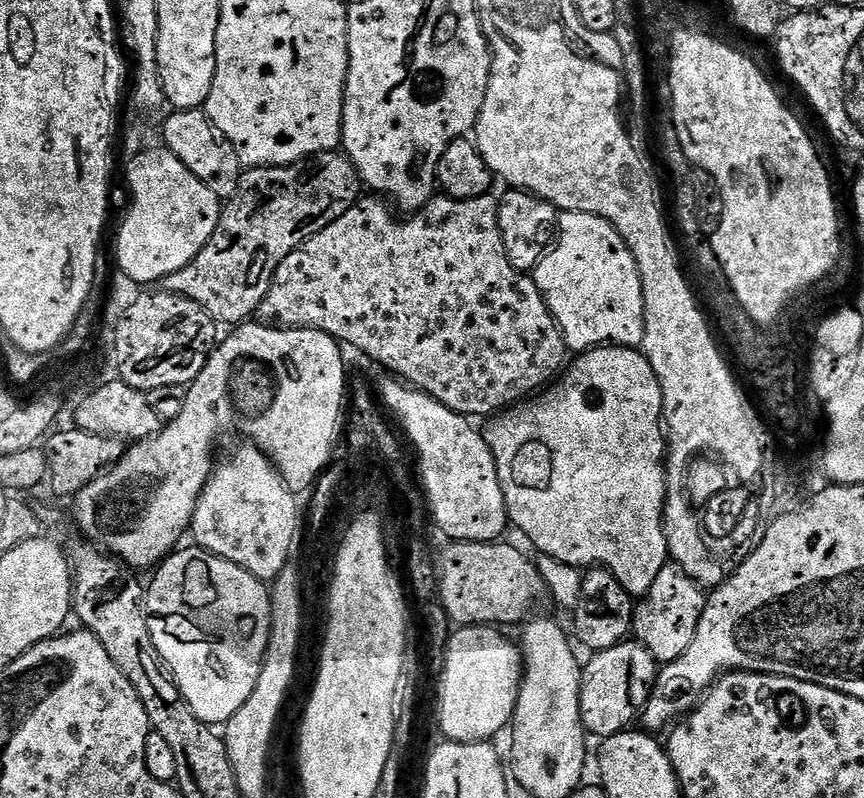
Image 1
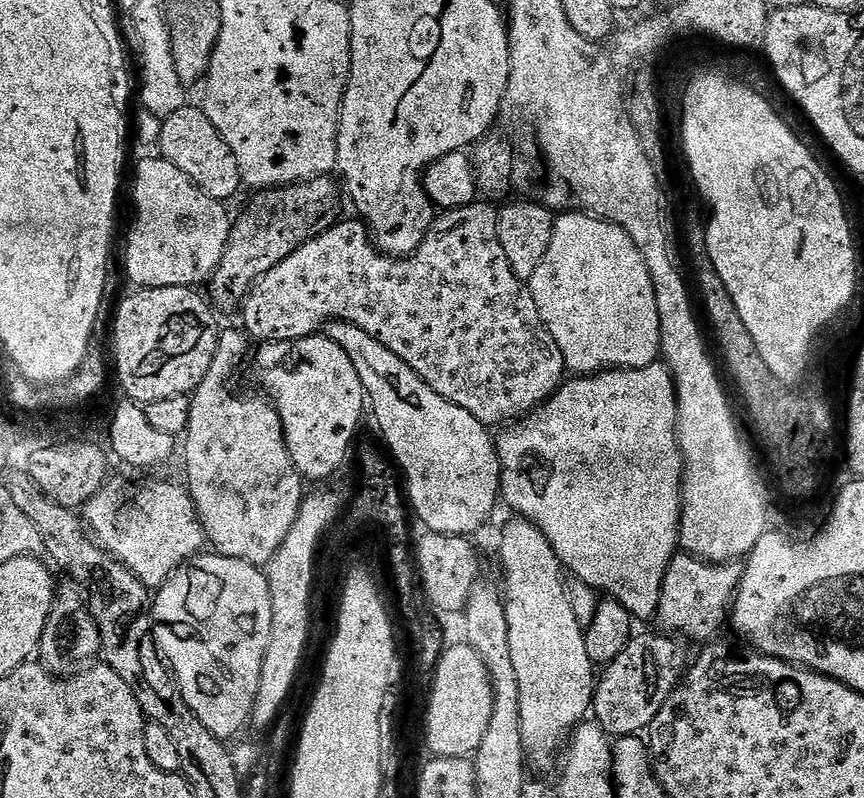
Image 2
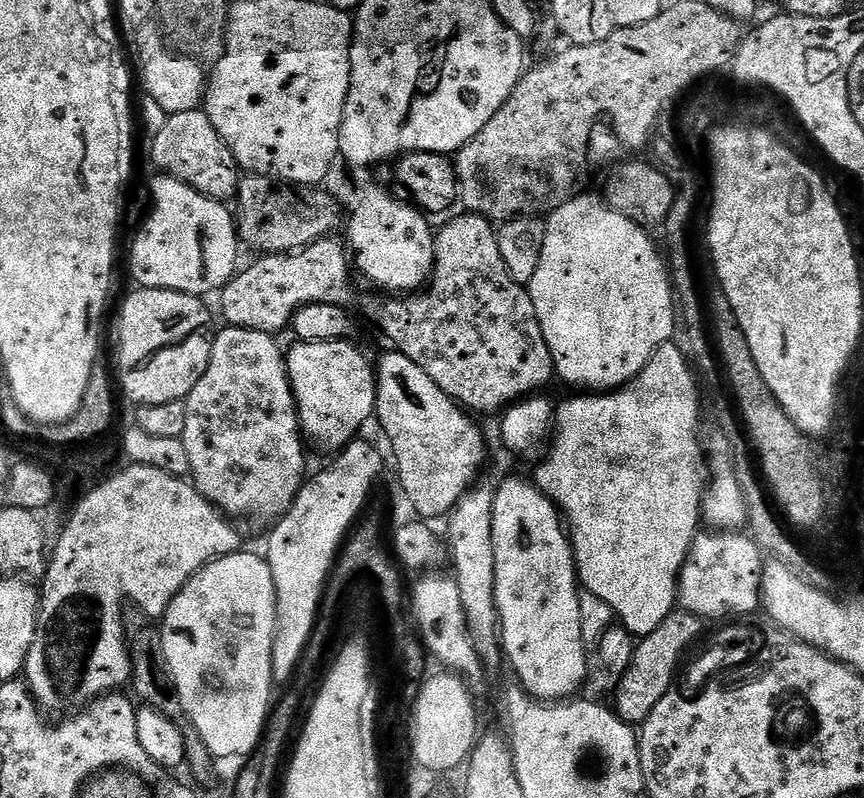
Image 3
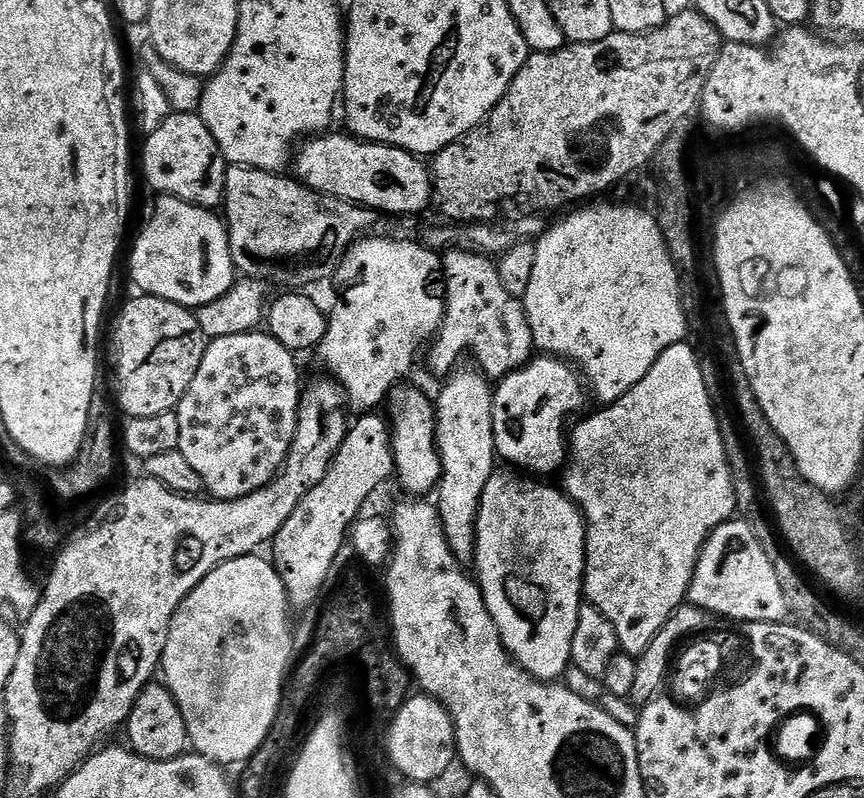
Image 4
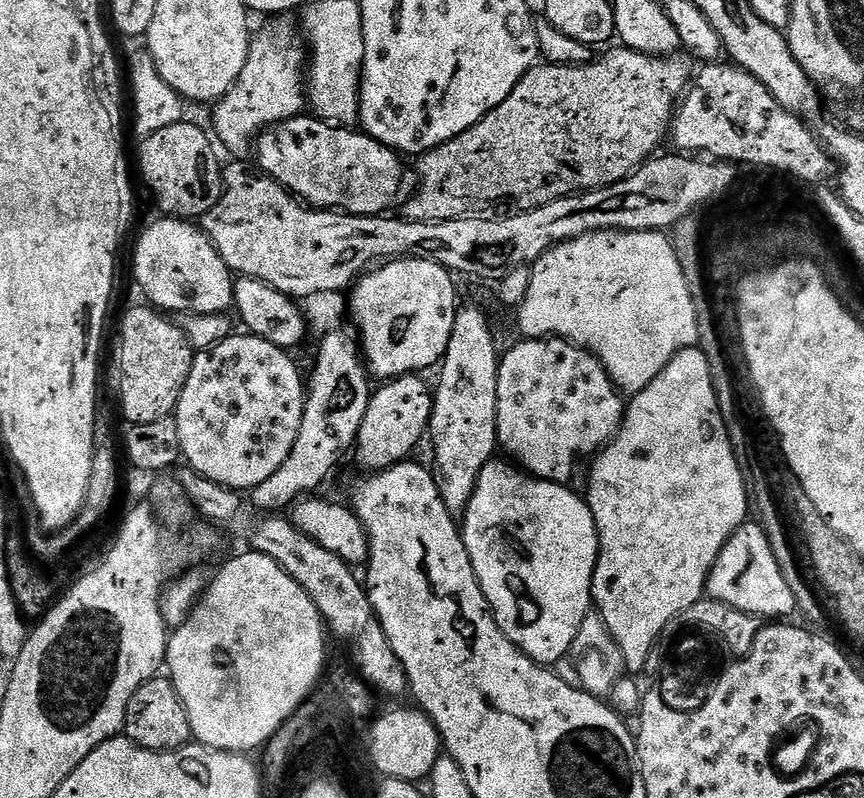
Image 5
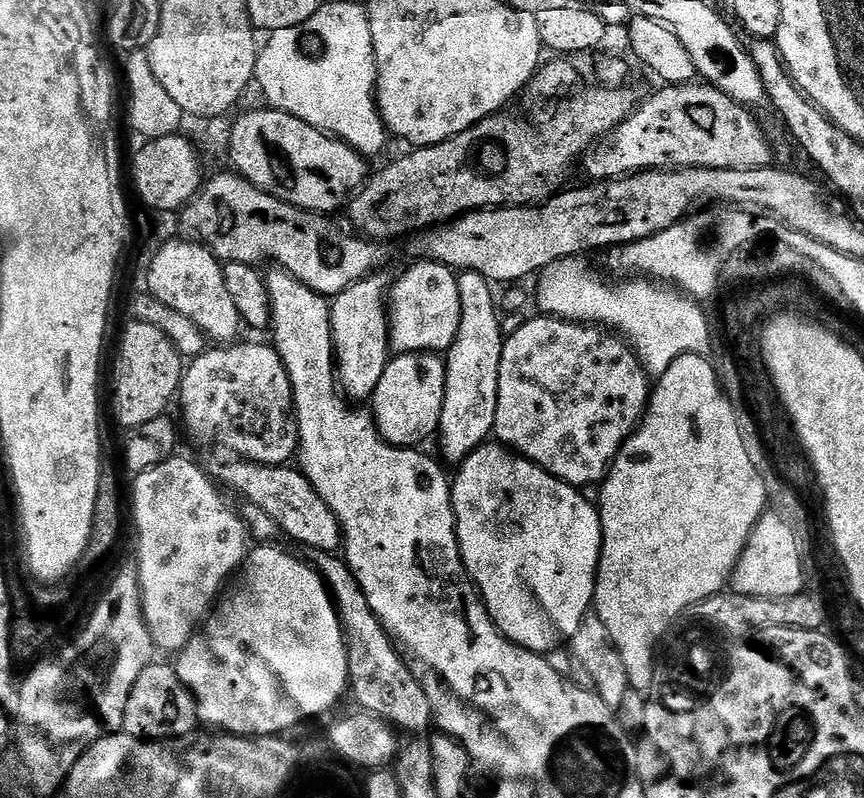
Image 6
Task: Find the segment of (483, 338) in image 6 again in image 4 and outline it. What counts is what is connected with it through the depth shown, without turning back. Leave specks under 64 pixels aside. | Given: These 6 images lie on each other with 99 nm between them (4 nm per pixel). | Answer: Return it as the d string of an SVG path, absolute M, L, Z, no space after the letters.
M475 367L455 369L443 381L440 397L435 397L436 449L440 455L440 483L434 489L434 503L446 542L461 564L468 566L476 558L476 523L486 482L498 471L492 413L493 385Z

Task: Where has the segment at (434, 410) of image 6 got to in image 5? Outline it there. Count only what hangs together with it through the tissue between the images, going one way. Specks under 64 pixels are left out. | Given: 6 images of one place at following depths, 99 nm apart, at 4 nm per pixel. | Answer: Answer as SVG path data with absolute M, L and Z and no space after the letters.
M419 375L400 376L397 380L390 380L381 383L373 391L372 396L368 399L366 406L366 418L362 418L362 426L356 435L354 445L354 457L364 468L369 468L369 473L375 474L383 472L385 468L393 468L395 464L405 463L408 456L420 444L420 439L425 439L428 432L428 424L432 420L432 397L430 384L424 381Z

